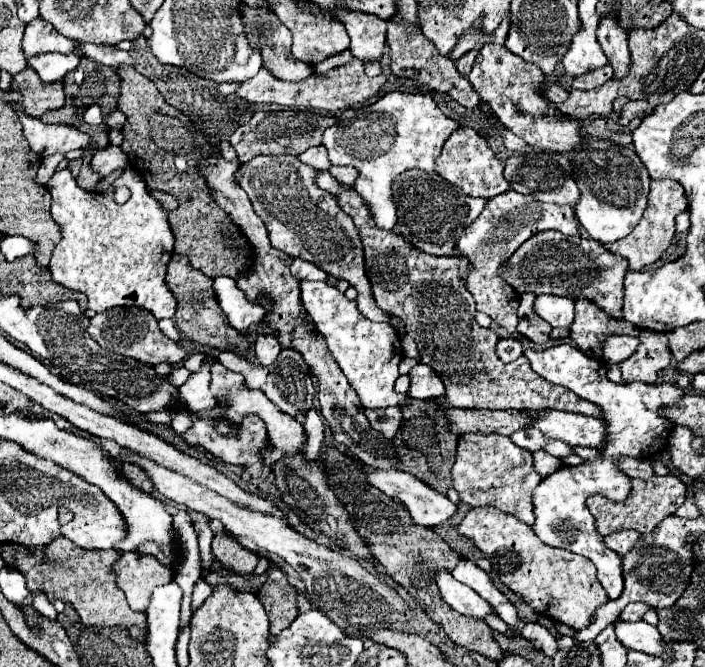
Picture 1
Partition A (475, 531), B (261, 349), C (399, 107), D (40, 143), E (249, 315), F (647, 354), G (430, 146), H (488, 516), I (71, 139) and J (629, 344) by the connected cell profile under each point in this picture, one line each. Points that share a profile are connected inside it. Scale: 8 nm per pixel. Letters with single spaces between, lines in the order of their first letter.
A H
B
C G
D I
E
F
J

